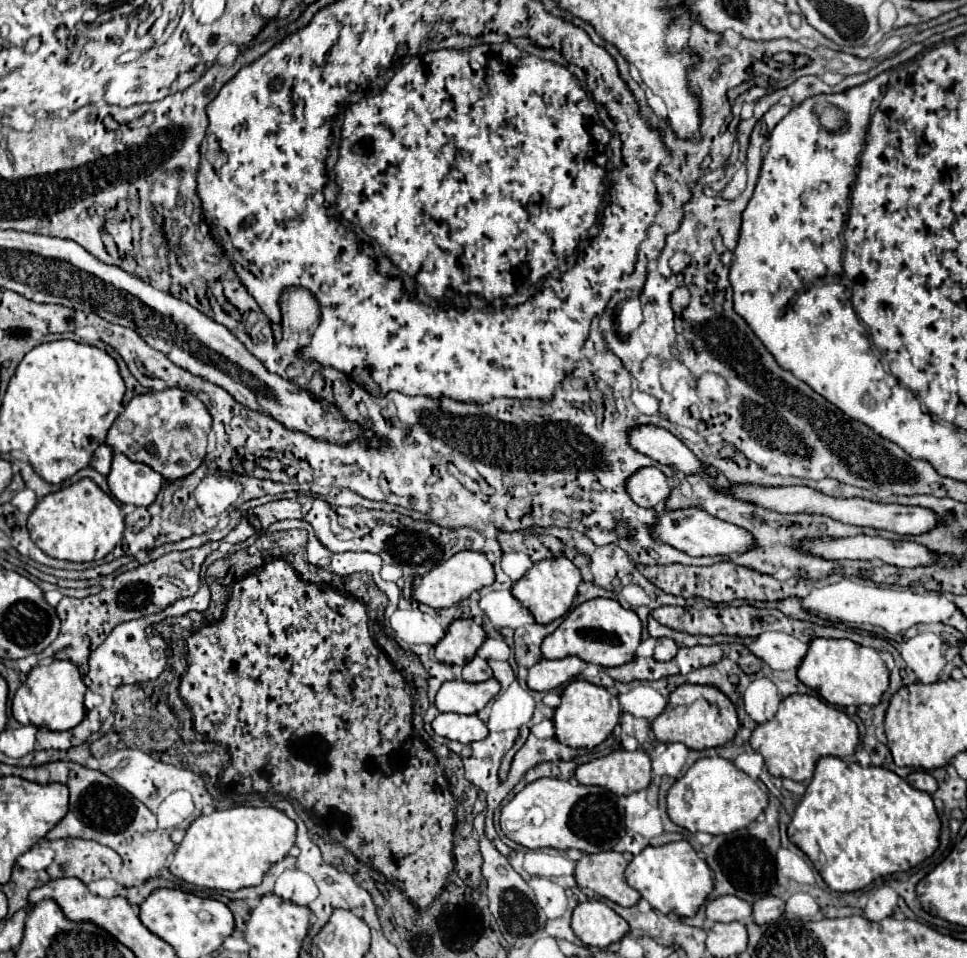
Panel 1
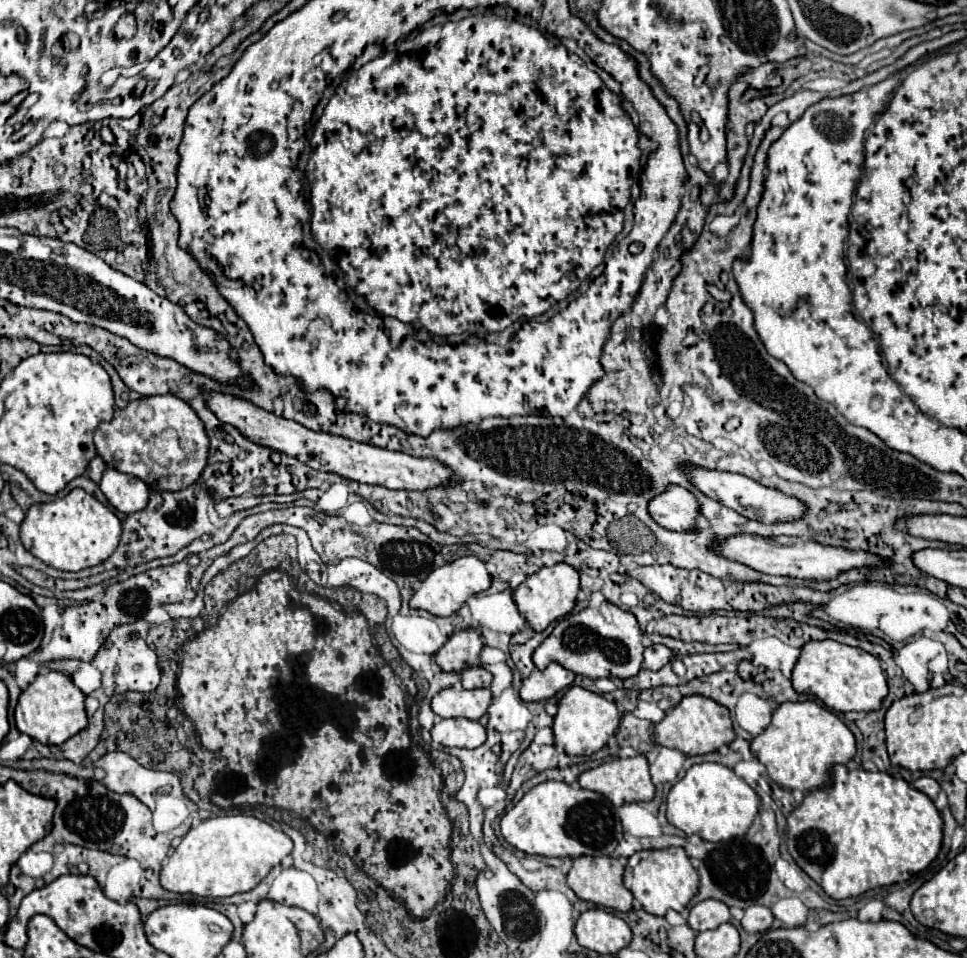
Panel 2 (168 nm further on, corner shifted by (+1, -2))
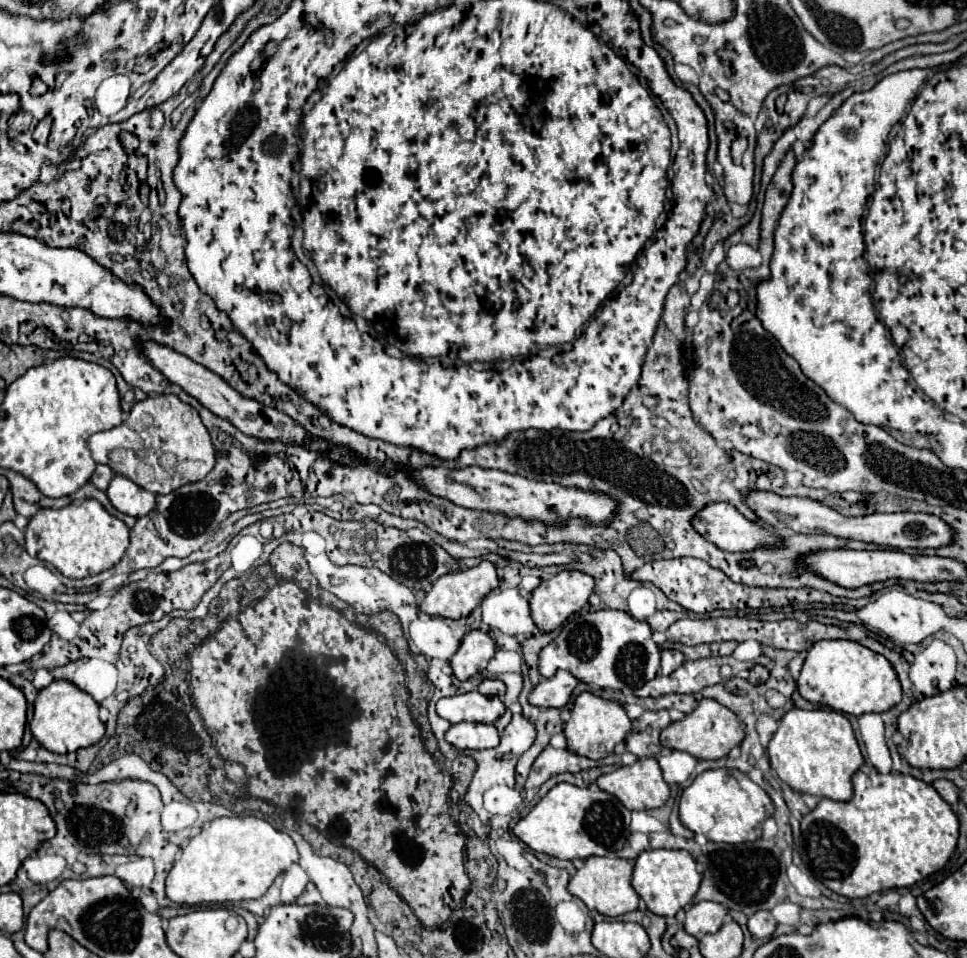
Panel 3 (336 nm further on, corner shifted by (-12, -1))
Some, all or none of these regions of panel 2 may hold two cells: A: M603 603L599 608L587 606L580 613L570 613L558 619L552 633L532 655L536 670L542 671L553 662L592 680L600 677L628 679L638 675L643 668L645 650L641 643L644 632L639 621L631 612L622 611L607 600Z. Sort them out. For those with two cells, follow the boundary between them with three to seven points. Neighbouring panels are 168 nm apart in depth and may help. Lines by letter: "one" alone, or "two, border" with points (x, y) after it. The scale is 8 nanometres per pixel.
A: one

